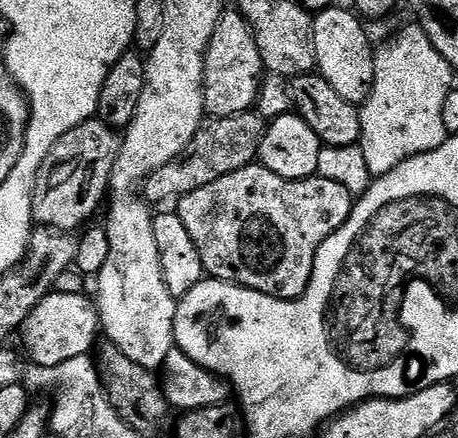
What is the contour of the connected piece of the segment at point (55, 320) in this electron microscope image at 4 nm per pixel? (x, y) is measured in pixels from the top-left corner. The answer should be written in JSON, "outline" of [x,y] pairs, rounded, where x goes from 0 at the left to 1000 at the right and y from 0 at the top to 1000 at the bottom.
{"outline":[[[118,662],[103,680],[94,680],[94,689],[85,689],[85,699],[76,699],[76,708],[68,708],[50,742],[50,760],[55,795],[79,838],[118,840],[138,826],[155,826],[155,817],[194,813],[205,801],[214,783],[216,724],[210,692],[186,674],[183,664]]]}

